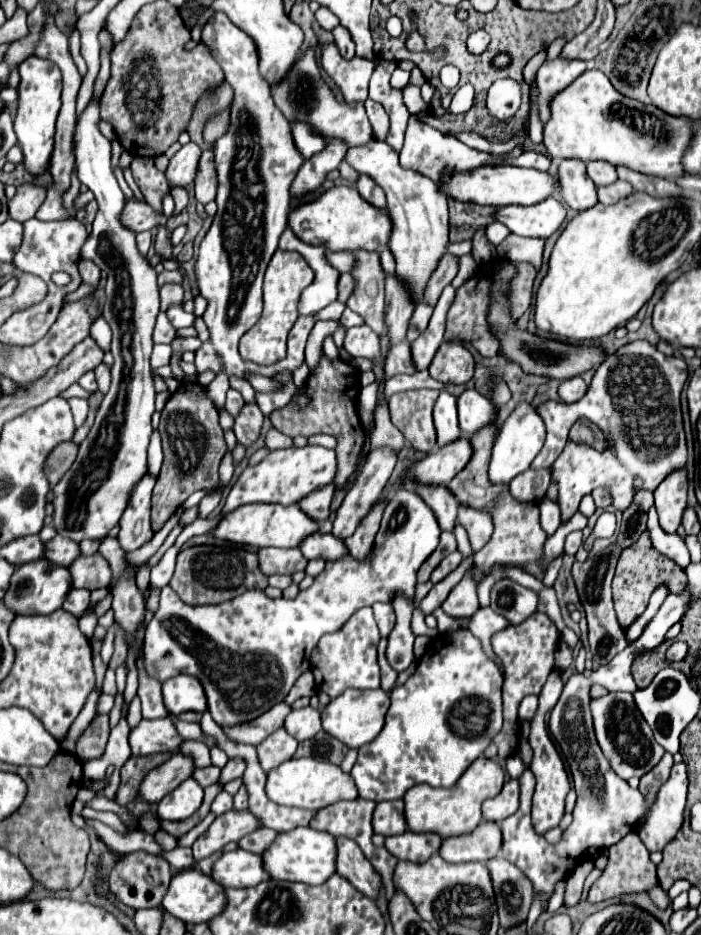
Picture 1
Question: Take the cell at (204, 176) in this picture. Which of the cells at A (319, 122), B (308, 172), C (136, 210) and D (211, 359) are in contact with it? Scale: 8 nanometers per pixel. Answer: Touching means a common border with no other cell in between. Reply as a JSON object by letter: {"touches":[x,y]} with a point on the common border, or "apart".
{"A":"apart","B":"apart","C":"apart","D":{"touches":[215,173]}}

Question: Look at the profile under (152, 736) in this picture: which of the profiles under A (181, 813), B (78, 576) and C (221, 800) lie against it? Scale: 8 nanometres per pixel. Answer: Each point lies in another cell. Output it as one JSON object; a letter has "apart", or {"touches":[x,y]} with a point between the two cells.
{"A":"apart","B":"apart","C":"apart"}

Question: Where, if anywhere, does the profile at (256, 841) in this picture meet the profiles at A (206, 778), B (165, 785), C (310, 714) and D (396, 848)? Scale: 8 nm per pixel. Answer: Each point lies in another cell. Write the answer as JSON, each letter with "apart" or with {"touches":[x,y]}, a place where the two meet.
{"A":"apart","B":"apart","C":"apart","D":"apart"}

